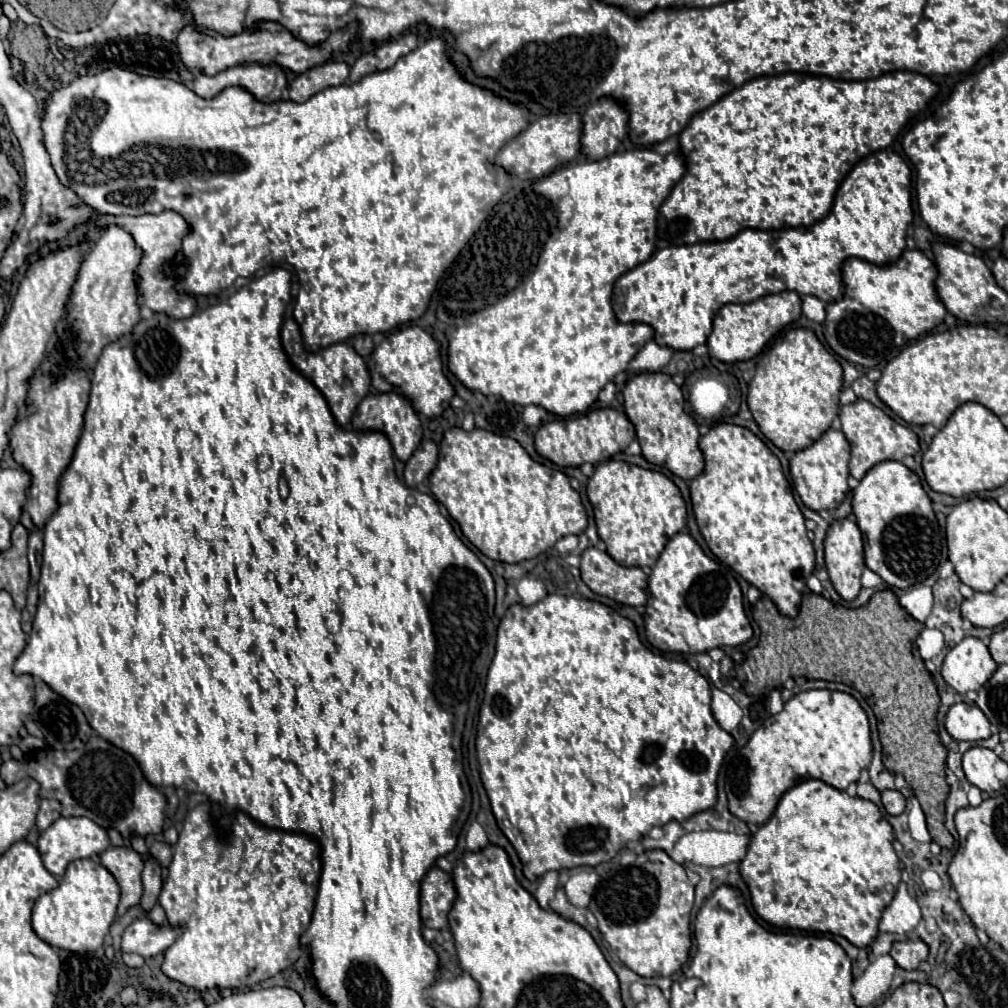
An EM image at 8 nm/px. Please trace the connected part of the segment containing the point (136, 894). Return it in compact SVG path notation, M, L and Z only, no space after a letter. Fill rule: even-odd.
M109 847L101 853L101 863L111 871L111 875L117 879L121 887L121 903L117 909L117 917L123 917L127 909L139 905L139 899L143 895L141 885L141 871L143 861L137 851L127 847Z

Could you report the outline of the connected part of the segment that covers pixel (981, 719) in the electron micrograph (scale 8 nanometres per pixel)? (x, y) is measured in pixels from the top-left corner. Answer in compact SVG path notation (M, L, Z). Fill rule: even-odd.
M955 703L947 711L945 729L957 741L981 741L991 735L987 717L971 703Z

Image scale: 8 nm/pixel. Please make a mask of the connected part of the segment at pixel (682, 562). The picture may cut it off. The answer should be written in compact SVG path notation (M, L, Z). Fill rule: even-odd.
M689 533L671 537L649 575L649 599L643 615L647 641L659 651L675 653L703 653L713 647L735 647L749 641L753 629L733 575L733 569L707 557Z

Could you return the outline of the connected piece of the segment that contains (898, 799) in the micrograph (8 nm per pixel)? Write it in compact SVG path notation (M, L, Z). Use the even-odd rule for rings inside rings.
M883 791L881 801L889 815L901 815L905 809L905 797L899 791Z

